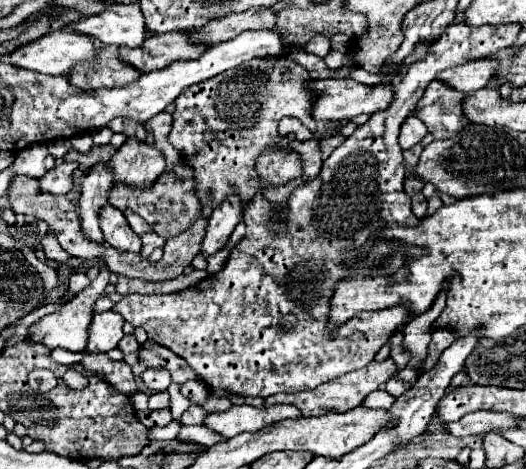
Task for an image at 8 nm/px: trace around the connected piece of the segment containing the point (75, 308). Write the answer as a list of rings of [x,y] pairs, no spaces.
[[[102,265],[98,277],[90,283],[90,287],[82,289],[70,303],[62,305],[58,311],[50,313],[50,315],[42,317],[40,321],[36,321],[34,325],[30,325],[26,341],[30,341],[30,343],[42,343],[48,349],[62,347],[62,349],[68,349],[68,351],[84,351],[86,349],[86,341],[88,341],[88,325],[92,321],[94,301],[104,293],[108,281],[110,281],[110,271],[108,271],[106,265]]]

